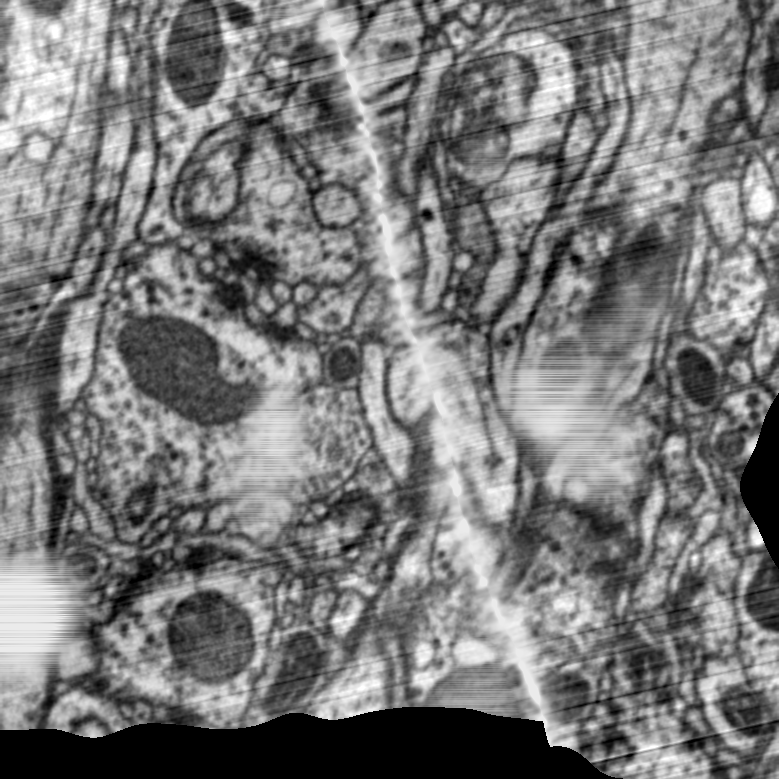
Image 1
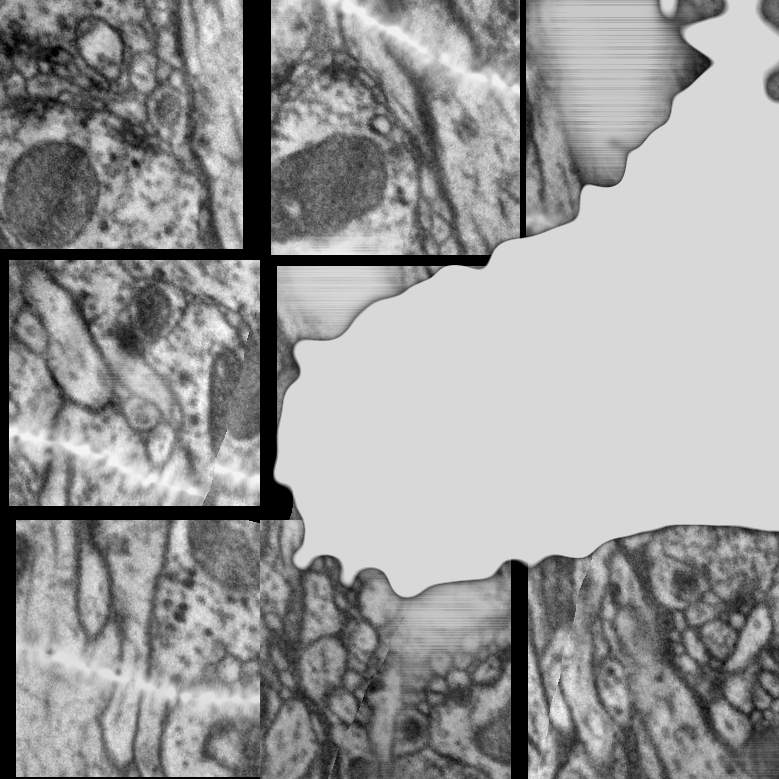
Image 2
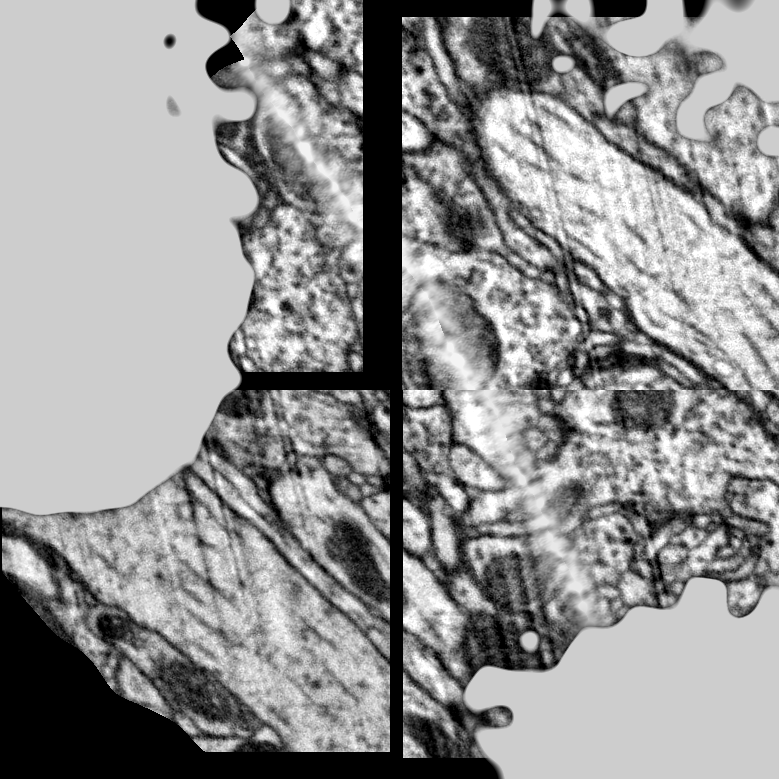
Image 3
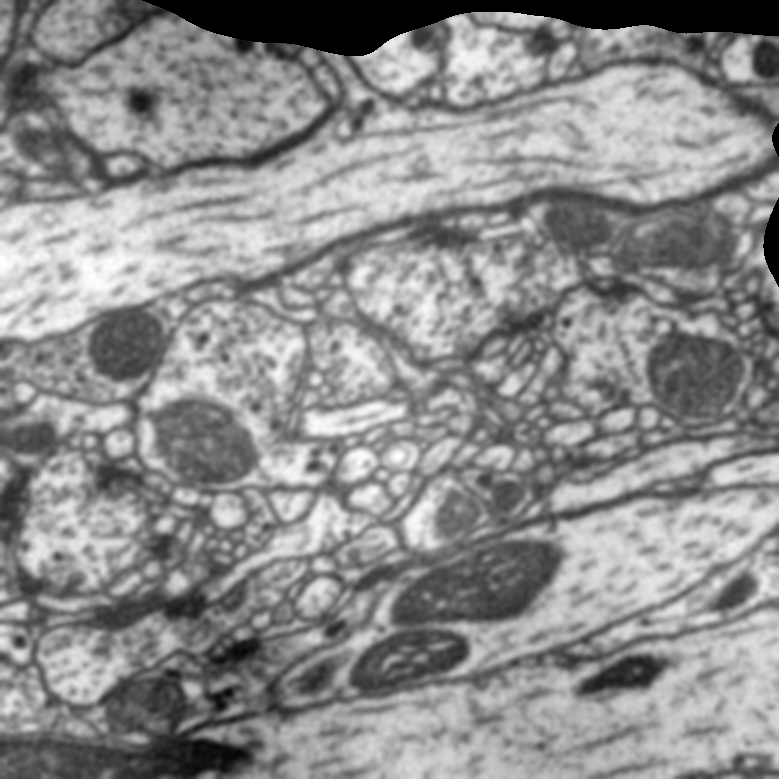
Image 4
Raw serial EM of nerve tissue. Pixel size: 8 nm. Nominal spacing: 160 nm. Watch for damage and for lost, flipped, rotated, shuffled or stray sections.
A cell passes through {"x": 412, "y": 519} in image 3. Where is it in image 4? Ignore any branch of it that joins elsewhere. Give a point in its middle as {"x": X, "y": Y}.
{"x": 317, "y": 596}

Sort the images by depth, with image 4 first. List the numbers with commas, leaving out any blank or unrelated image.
4, 3, 2, 1

